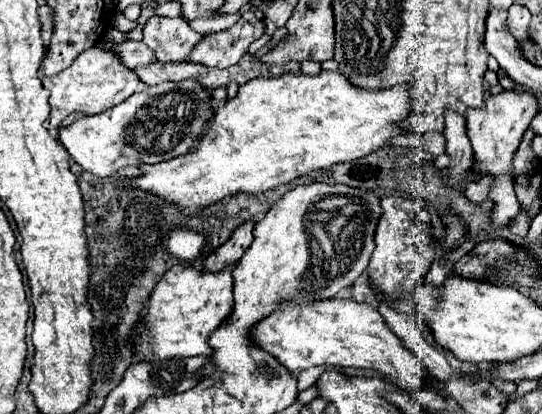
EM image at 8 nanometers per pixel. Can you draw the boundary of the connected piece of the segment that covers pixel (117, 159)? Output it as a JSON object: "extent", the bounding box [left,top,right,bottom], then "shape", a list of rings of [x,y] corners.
{"extent":[58,80,212,176],"shape":[[[194,80],[162,82],[134,92],[122,104],[96,116],[84,116],[58,132],[60,144],[82,170],[96,176],[114,176],[124,166],[158,164],[186,154],[212,118],[210,90]]]}

